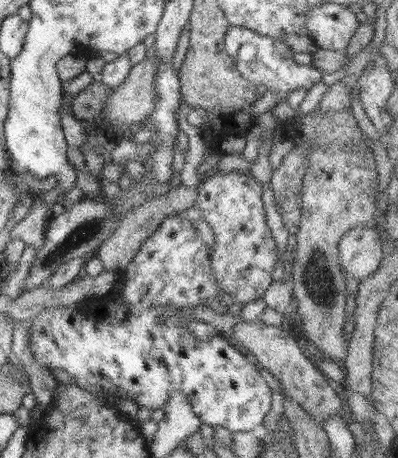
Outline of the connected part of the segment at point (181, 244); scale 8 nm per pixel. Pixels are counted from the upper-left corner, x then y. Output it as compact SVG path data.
M176 216L167 217L161 224L158 225L155 233L143 243L143 247L138 251L136 256L133 256L133 261L125 273L120 276L123 277L124 286L120 287L119 291L113 291L109 293L106 298L95 298L94 300L88 300L87 302L78 303L73 306L74 312L72 313L71 306L51 306L42 308L42 310L31 319L31 352L33 352L34 358L37 363L40 363L42 367L50 365L52 369L65 369L69 373L71 381L76 382L86 389L87 391L97 392L99 390L108 393L110 399L126 399L135 402L140 407L151 408L153 410L162 408L169 399L170 394L175 394L177 391L182 391L189 400L190 409L193 413L207 425L217 426L222 425L229 429L229 431L251 431L257 425L263 423L263 417L266 413L271 411L271 394L272 389L267 385L267 382L261 377L258 365L249 362L244 355L244 352L240 348L233 347L229 342L224 340L221 336L211 337L207 341L199 341L189 333L182 325L193 320L189 314L185 314L180 309L194 309L198 305L209 305L211 300L215 300L215 297L223 295L223 291L220 285L217 284L217 279L211 271L211 261L209 259L211 250L208 249L203 242L203 239L199 236L193 221L177 219Z

